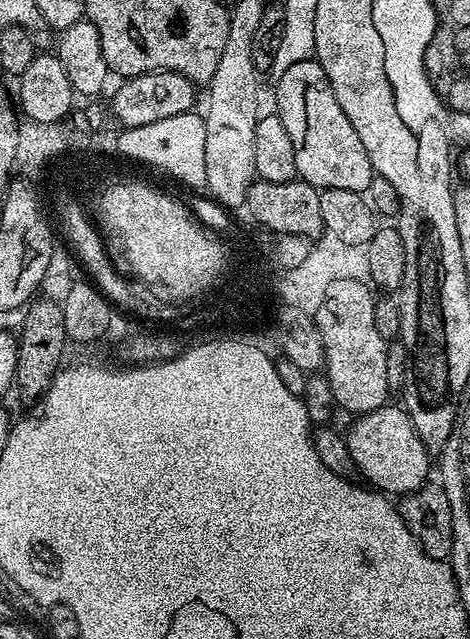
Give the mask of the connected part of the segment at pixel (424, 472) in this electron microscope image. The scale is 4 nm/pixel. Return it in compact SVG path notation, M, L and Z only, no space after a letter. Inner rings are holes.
M385 406L355 417L352 429L346 432L350 446L350 458L354 458L357 473L369 480L373 489L384 494L407 494L423 488L429 483L428 448L418 438L418 430L414 430L414 422L410 422L403 407Z

